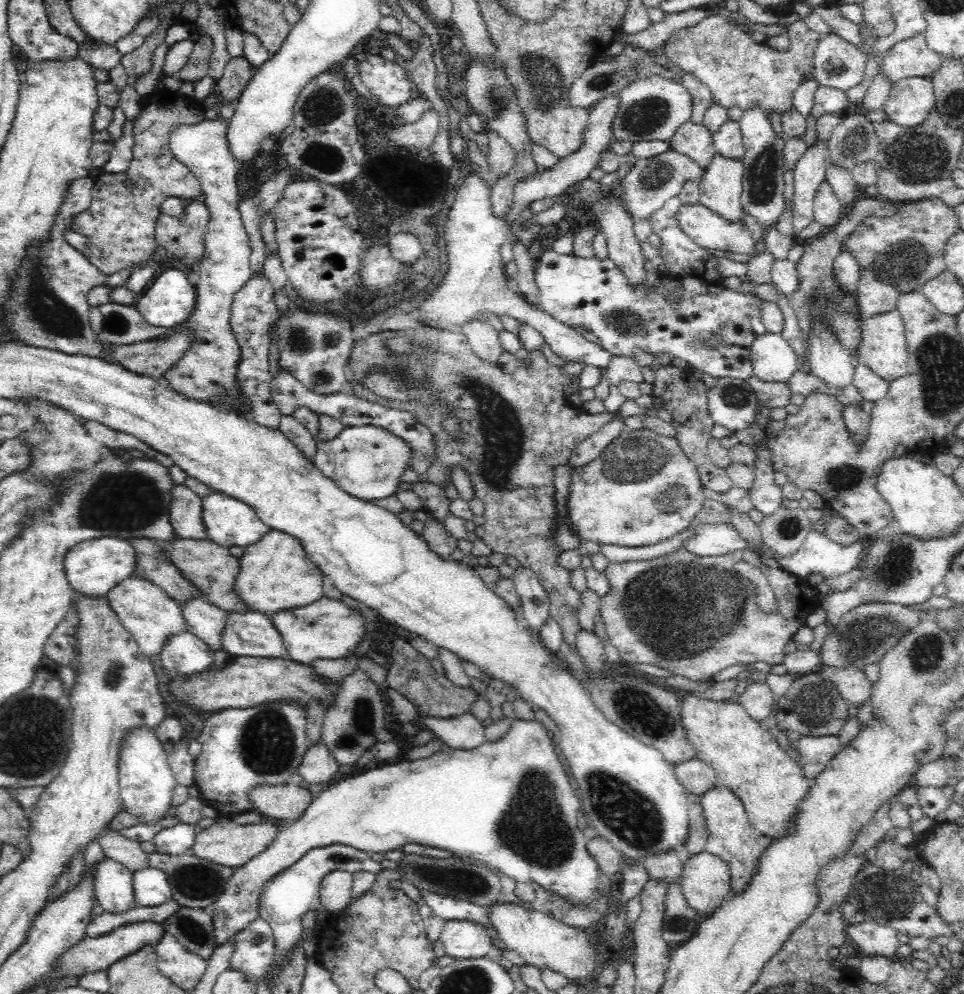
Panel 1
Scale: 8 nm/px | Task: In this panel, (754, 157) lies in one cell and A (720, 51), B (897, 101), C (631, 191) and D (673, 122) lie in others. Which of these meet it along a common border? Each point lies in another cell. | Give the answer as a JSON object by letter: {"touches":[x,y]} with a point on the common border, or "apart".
{"A":{"touches":[759,109]},"B":"apart","C":"apart","D":"apart"}

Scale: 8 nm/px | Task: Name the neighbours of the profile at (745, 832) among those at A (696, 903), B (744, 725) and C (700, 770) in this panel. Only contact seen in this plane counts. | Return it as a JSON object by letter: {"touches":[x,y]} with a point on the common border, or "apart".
{"A":{"touches":[727,867]},"B":{"touches":[742,806]},"C":{"touches":[710,789]}}

